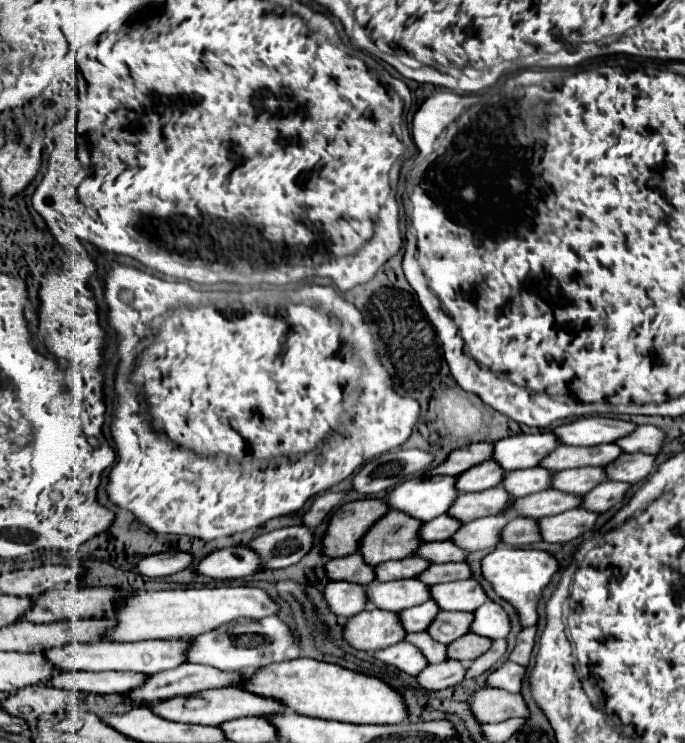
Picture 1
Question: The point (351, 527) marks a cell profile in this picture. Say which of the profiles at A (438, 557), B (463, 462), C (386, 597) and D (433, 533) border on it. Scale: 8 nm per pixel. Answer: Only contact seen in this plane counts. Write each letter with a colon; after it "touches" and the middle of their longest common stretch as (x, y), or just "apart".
A: apart
B: apart
C: apart
D: apart

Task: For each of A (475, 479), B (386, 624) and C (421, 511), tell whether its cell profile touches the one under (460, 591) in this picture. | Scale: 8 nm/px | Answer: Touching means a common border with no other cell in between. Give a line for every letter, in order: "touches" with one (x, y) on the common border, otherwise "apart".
A: apart
B: apart
C: apart

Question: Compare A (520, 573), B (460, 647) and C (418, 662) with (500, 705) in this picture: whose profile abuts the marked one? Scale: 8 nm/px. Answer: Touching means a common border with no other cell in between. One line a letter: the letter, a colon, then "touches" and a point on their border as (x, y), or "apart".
A: apart
B: apart
C: apart

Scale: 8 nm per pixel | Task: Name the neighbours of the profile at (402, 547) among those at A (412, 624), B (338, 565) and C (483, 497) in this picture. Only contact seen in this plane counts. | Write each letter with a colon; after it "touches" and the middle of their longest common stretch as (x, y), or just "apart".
A: apart
B: touches (363, 559)
C: apart

